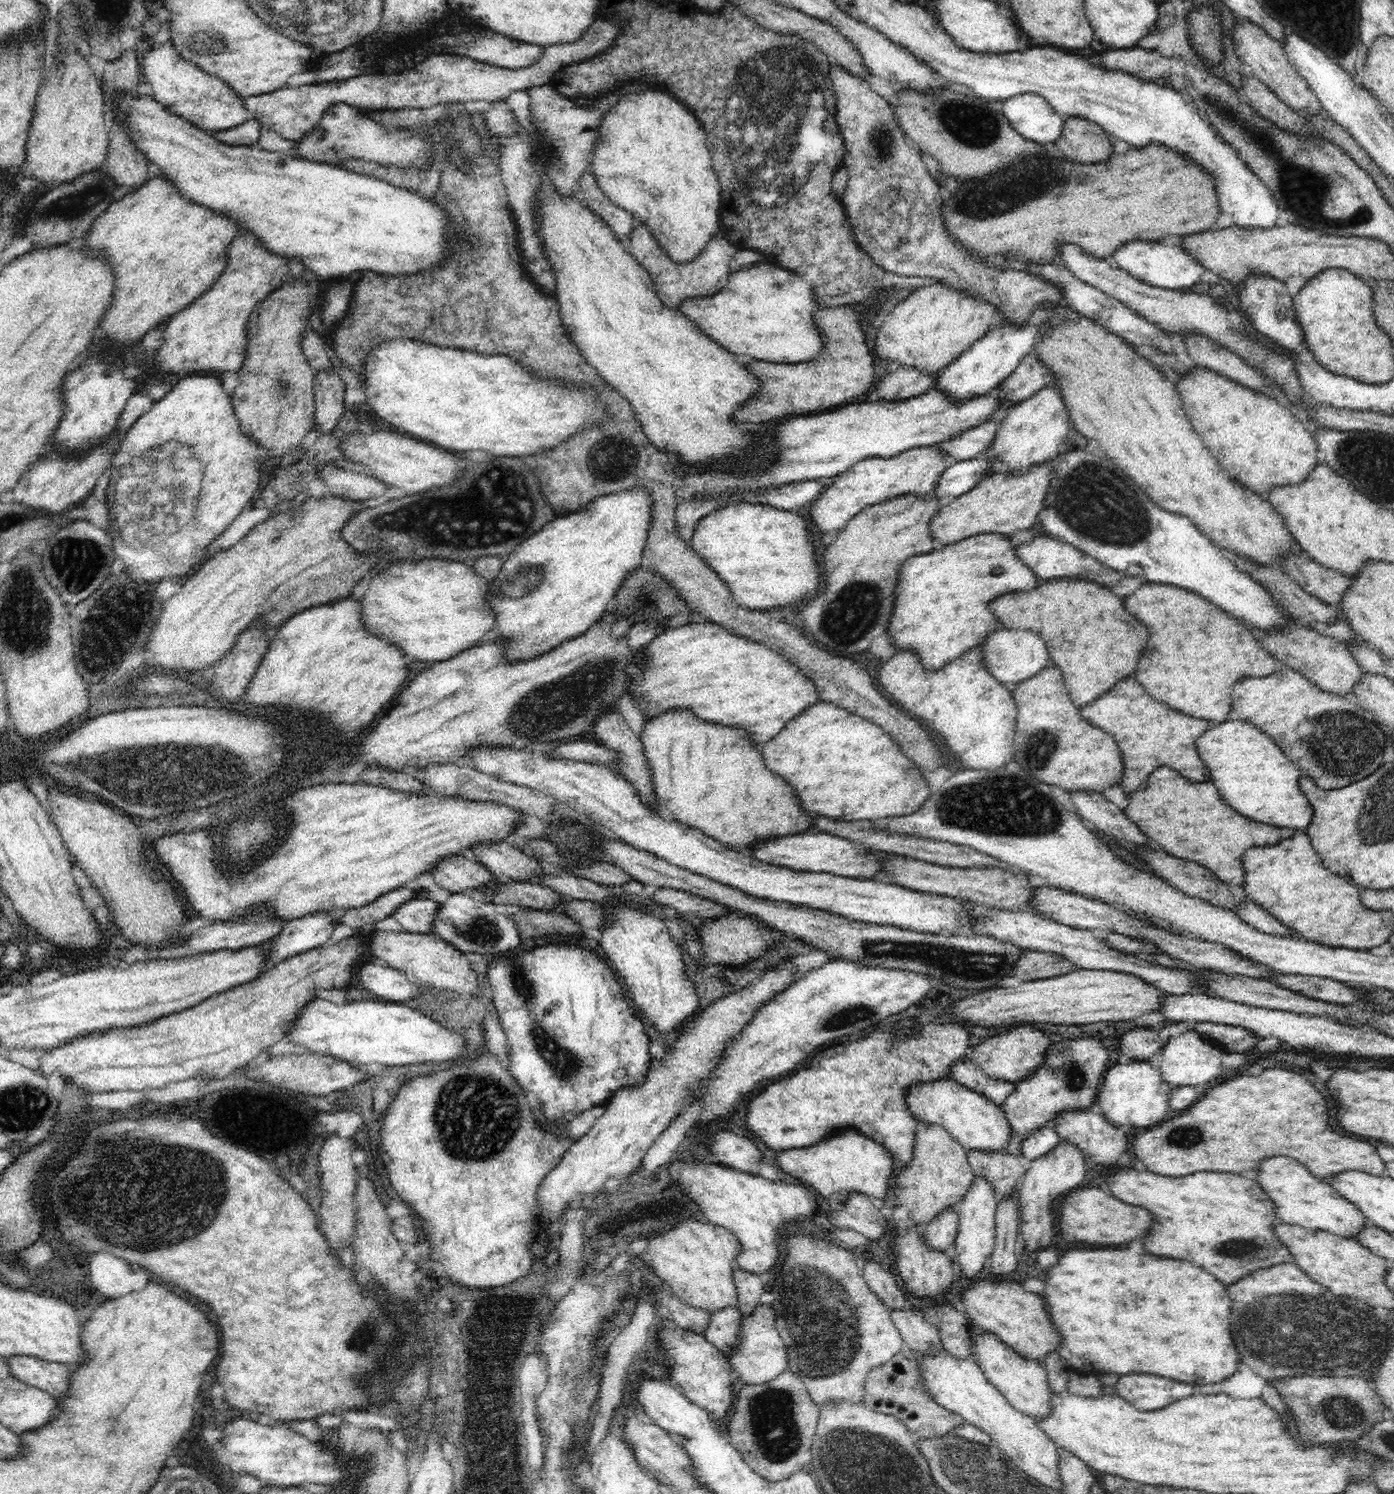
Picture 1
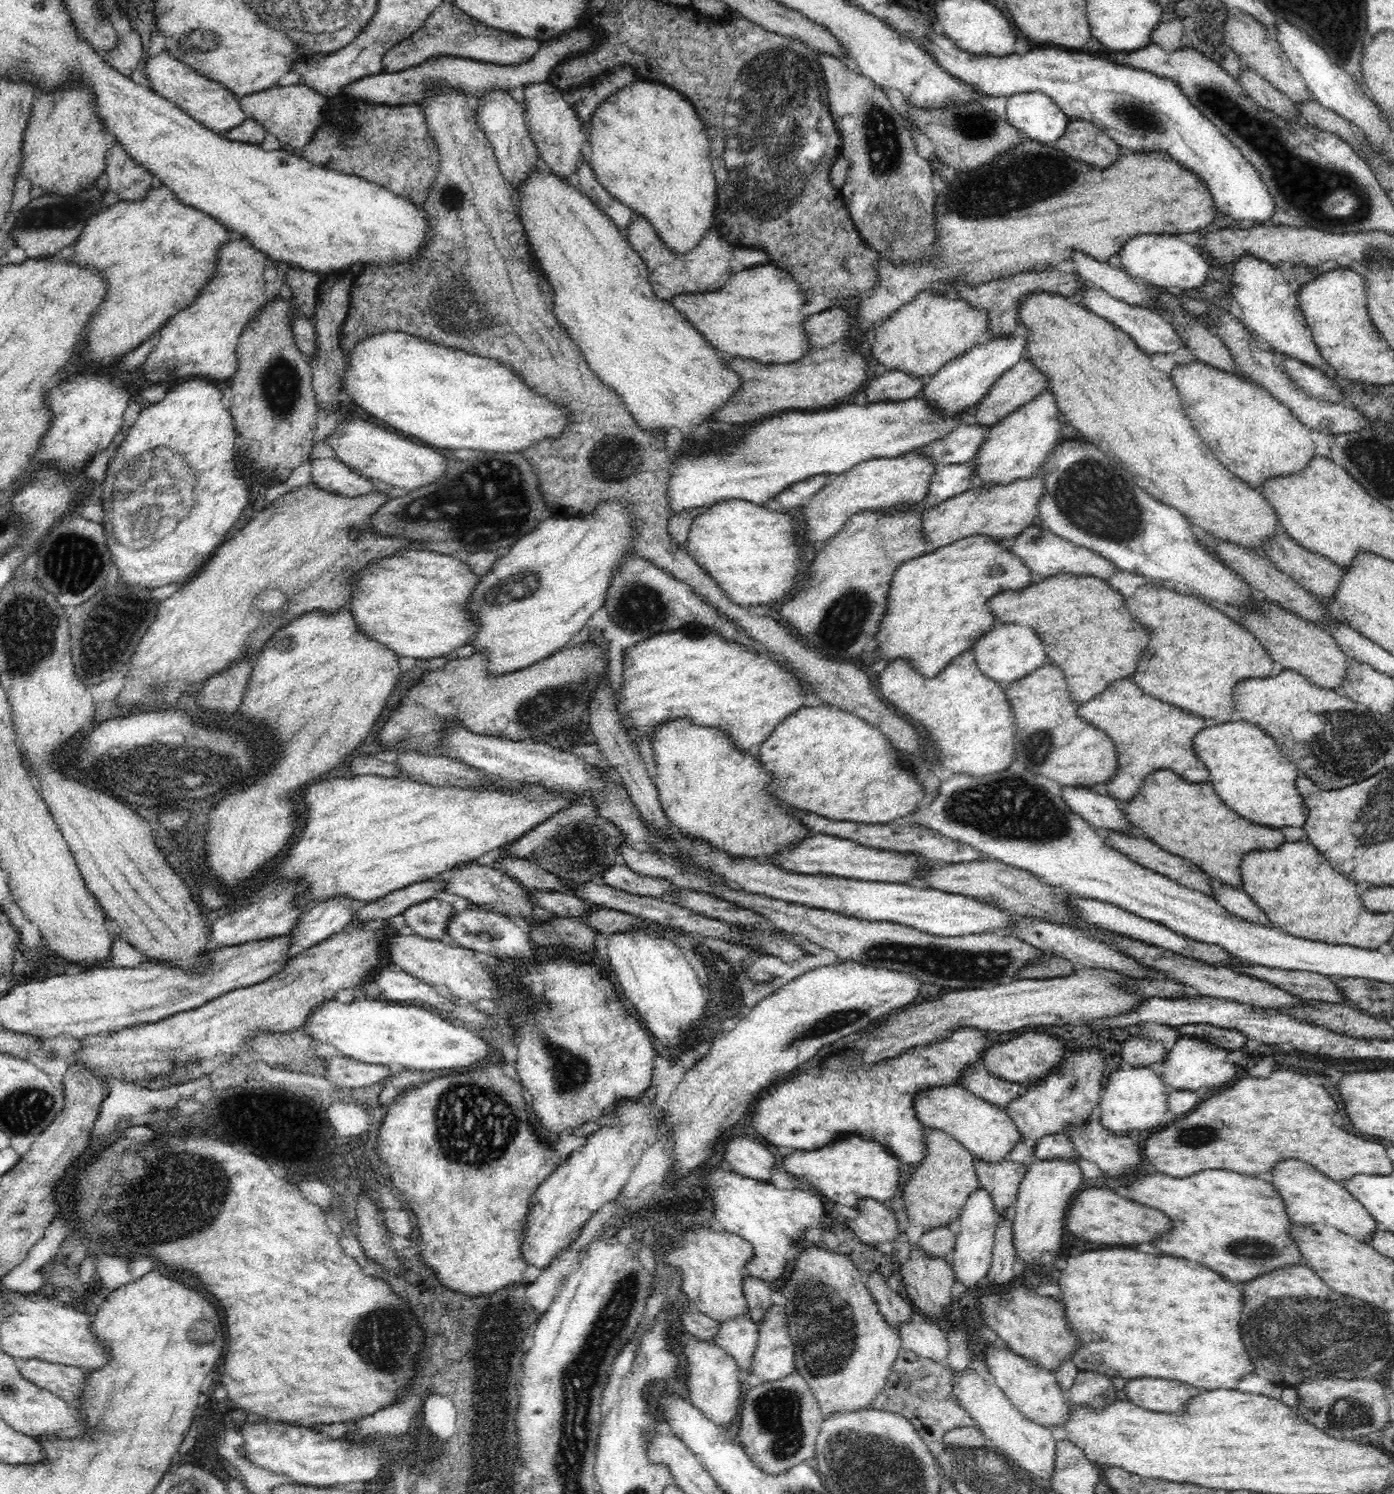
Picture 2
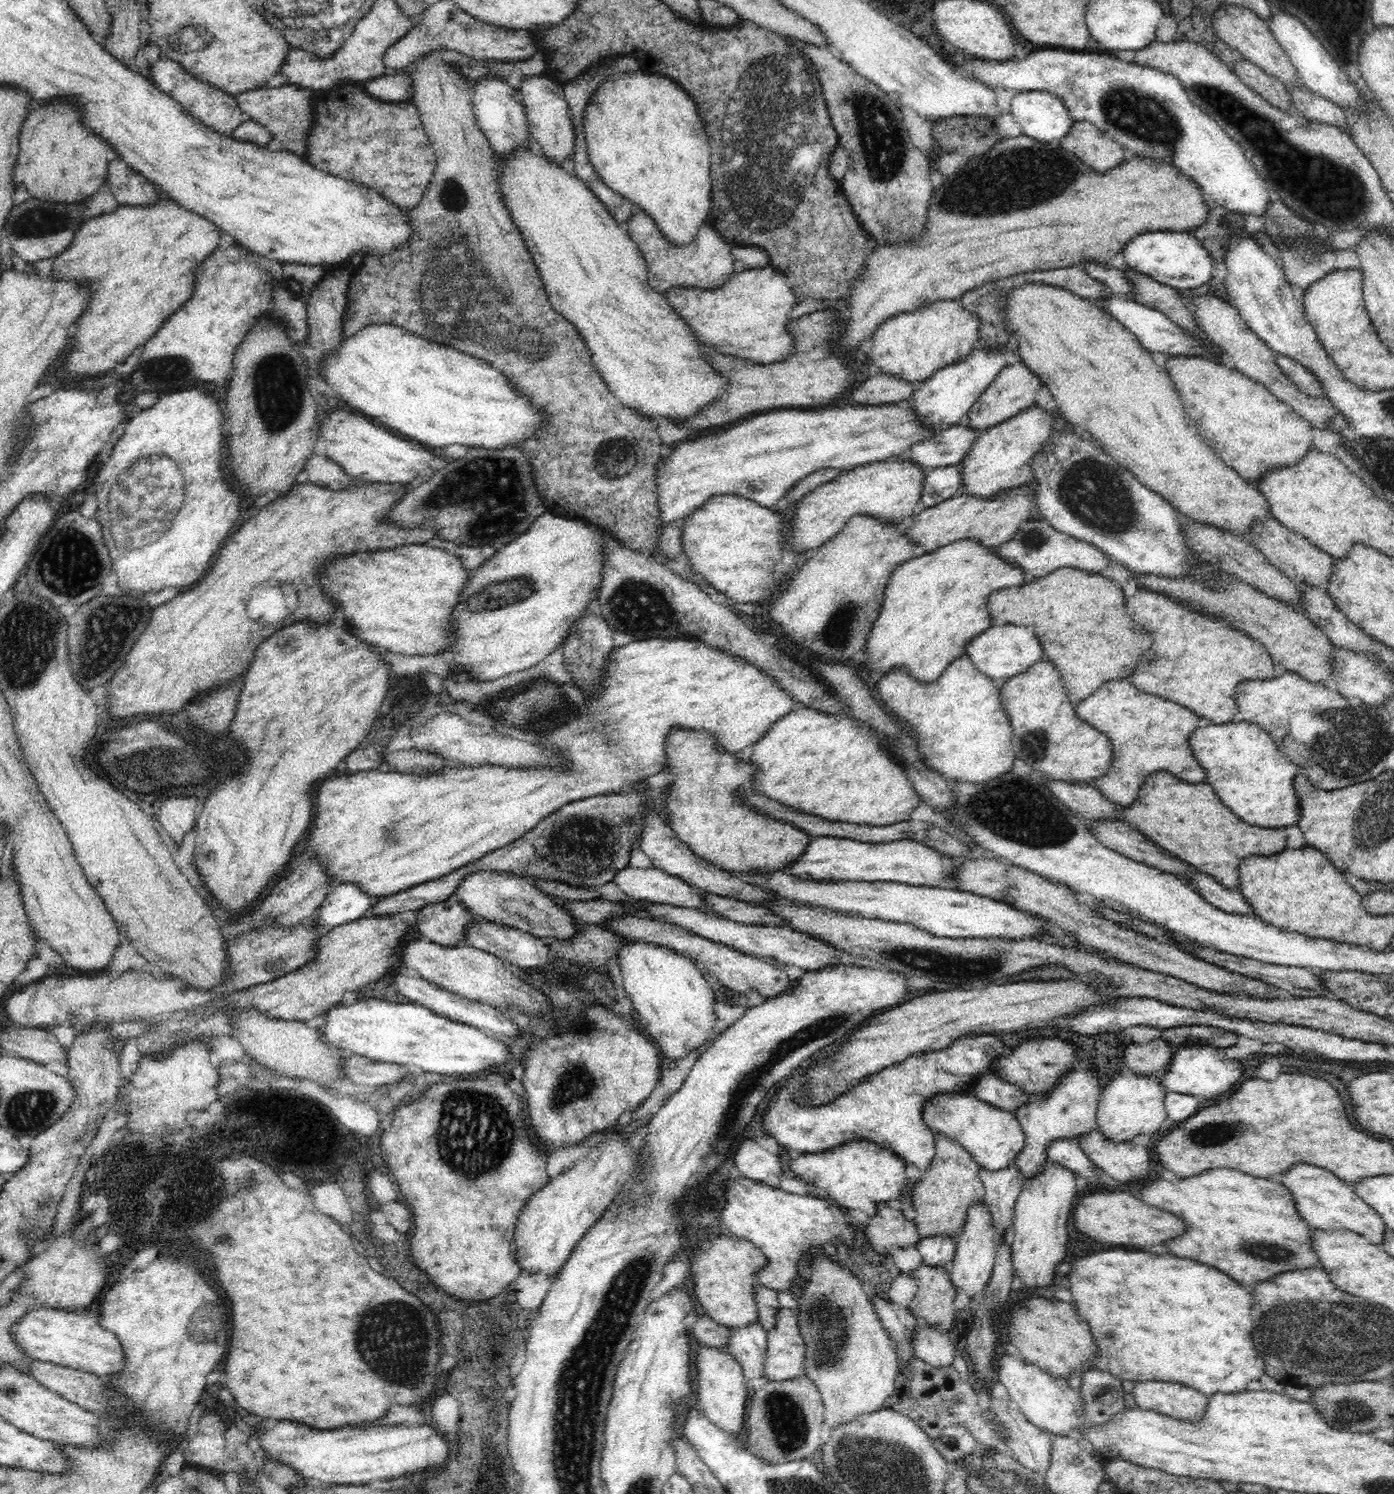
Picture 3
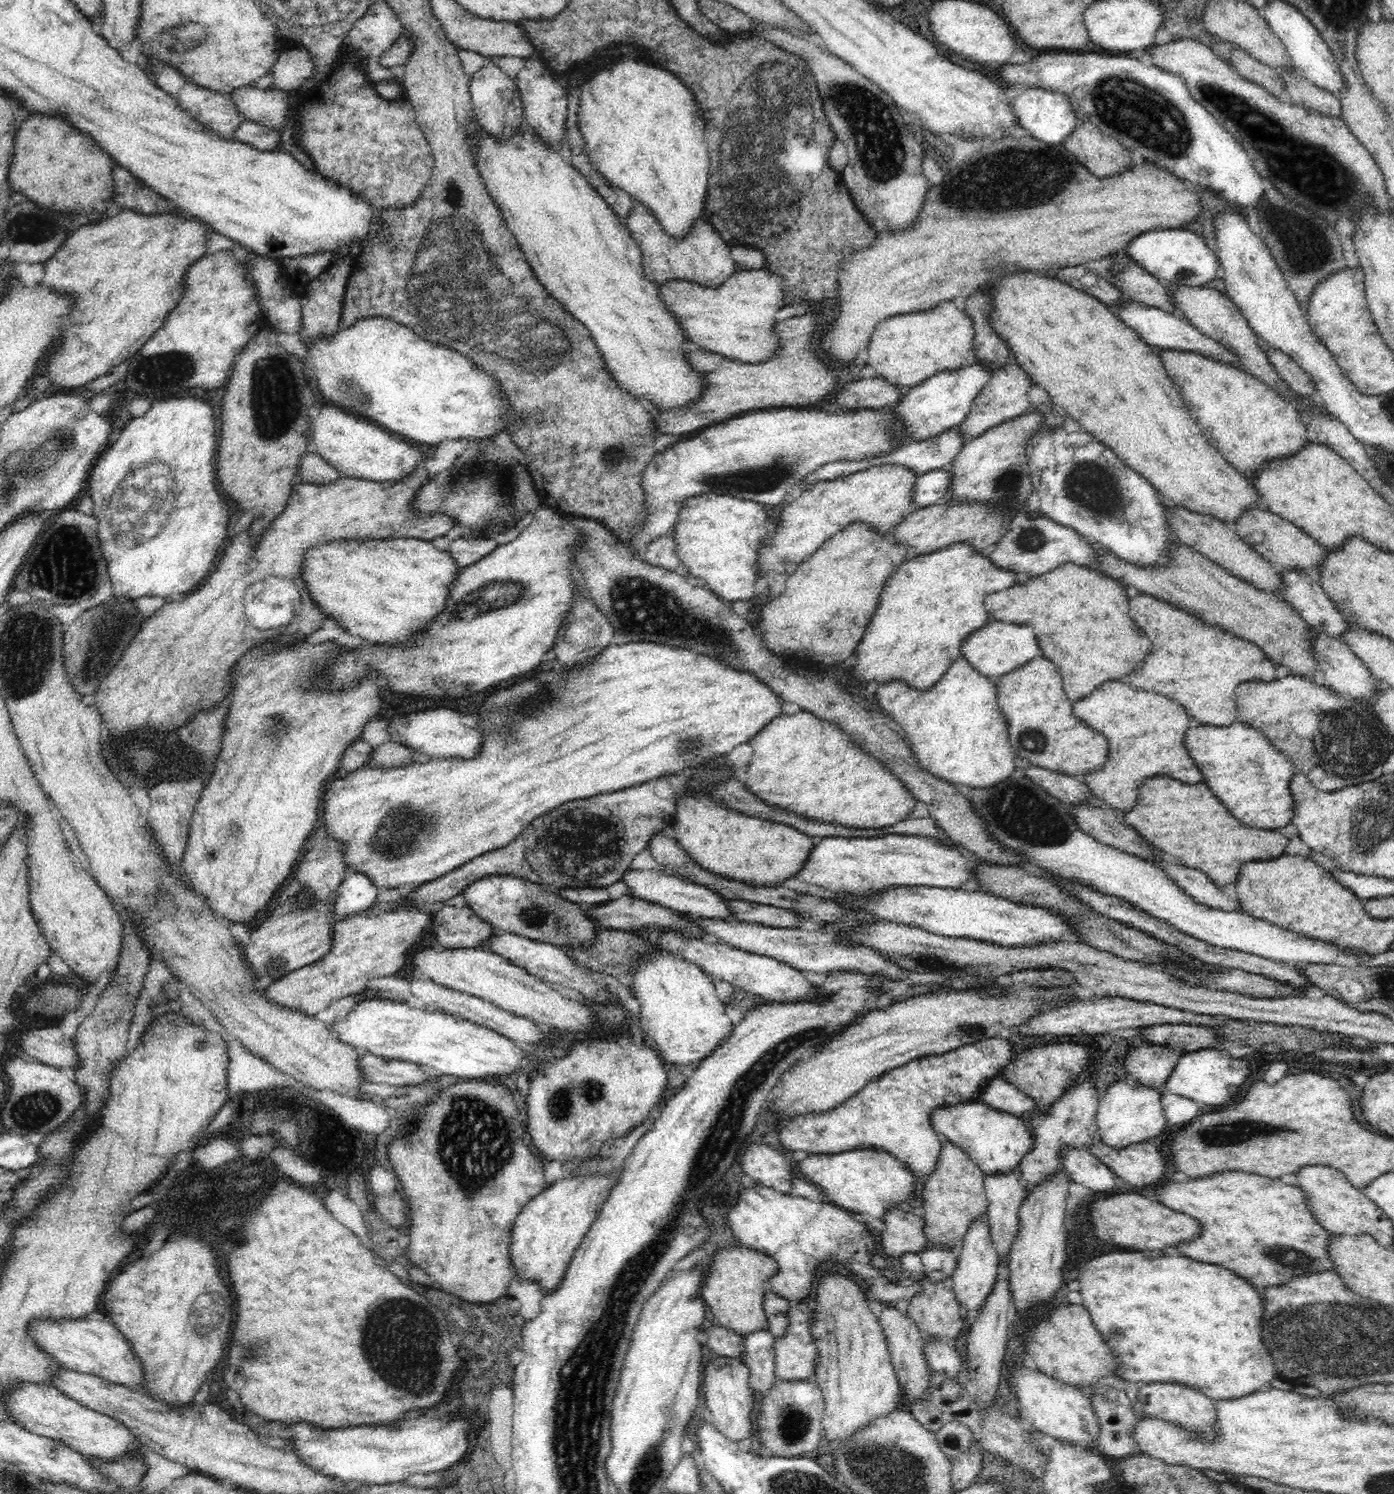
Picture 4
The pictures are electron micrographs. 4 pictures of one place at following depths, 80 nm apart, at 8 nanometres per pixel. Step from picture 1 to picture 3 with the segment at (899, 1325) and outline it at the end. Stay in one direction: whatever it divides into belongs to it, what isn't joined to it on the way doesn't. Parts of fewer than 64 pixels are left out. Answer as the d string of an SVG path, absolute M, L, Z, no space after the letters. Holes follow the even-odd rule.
M924 1325L915 1328L914 1349L917 1358L936 1367L951 1366L956 1349L948 1336L932 1325Z

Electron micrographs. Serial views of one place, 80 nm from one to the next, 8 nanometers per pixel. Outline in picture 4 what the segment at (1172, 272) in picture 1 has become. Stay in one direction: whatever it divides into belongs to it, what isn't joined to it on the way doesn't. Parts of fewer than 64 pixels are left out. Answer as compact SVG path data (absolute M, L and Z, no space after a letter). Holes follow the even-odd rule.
M1185 228L1174 230L1152 230L1140 234L1140 238L1132 240L1126 248L1129 257L1139 264L1146 272L1152 274L1166 284L1187 283L1188 286L1201 286L1214 280L1218 264L1214 249L1200 238L1194 231Z

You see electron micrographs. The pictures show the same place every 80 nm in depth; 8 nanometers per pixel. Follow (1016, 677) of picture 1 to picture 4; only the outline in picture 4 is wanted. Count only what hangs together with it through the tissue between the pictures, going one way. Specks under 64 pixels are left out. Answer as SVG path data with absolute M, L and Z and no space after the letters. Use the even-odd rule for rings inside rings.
M994 622L966 635L961 642L960 651L961 657L968 661L976 672L998 681L1004 674L1036 658L1038 646L1032 628L1014 623Z

